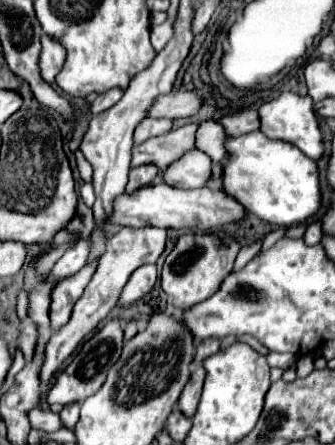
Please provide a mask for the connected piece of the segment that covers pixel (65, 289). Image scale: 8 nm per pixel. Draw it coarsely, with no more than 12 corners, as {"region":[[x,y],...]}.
{"region":[[95,264],[57,280],[51,310],[53,330],[69,320],[83,294]]}

